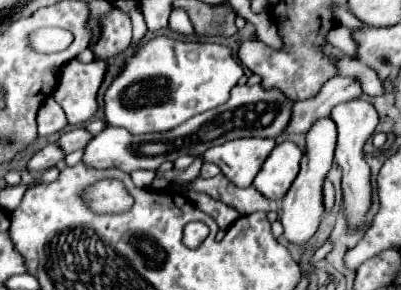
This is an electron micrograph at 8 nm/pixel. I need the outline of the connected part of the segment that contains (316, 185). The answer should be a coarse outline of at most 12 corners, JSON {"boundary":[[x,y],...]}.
{"boundary":[[319,118],[307,130],[301,172],[281,202],[291,244],[303,246],[323,216],[323,182],[337,128]]}

